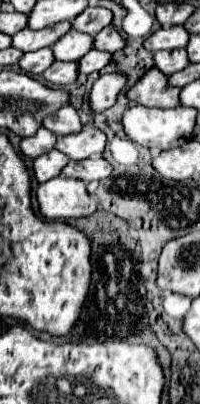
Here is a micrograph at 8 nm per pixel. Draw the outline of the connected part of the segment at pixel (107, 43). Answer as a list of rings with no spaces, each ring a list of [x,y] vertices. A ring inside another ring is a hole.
[[[112,25],[104,27],[100,33],[94,35],[94,49],[98,49],[98,51],[114,53],[114,51],[118,51],[122,47],[124,47],[124,39],[120,37],[118,29],[112,27]]]

